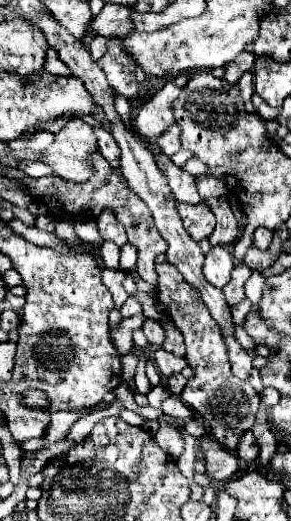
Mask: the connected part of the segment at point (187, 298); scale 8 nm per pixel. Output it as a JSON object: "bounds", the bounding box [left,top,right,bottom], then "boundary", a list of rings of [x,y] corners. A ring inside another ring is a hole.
{"bounds":[156,263,260,451],"boundary":[[[170,263],[156,265],[156,271],[160,277],[158,299],[162,301],[164,309],[168,309],[174,325],[182,331],[184,341],[186,341],[186,361],[194,369],[194,379],[187,381],[180,399],[184,401],[184,405],[190,405],[198,411],[196,415],[202,417],[202,421],[210,427],[218,443],[234,451],[240,437],[252,429],[258,407],[260,407],[260,399],[248,383],[232,375],[226,343],[222,341],[216,321],[210,317],[202,301],[198,301],[198,297],[194,295],[194,289],[186,281],[182,281],[180,273]]]}

